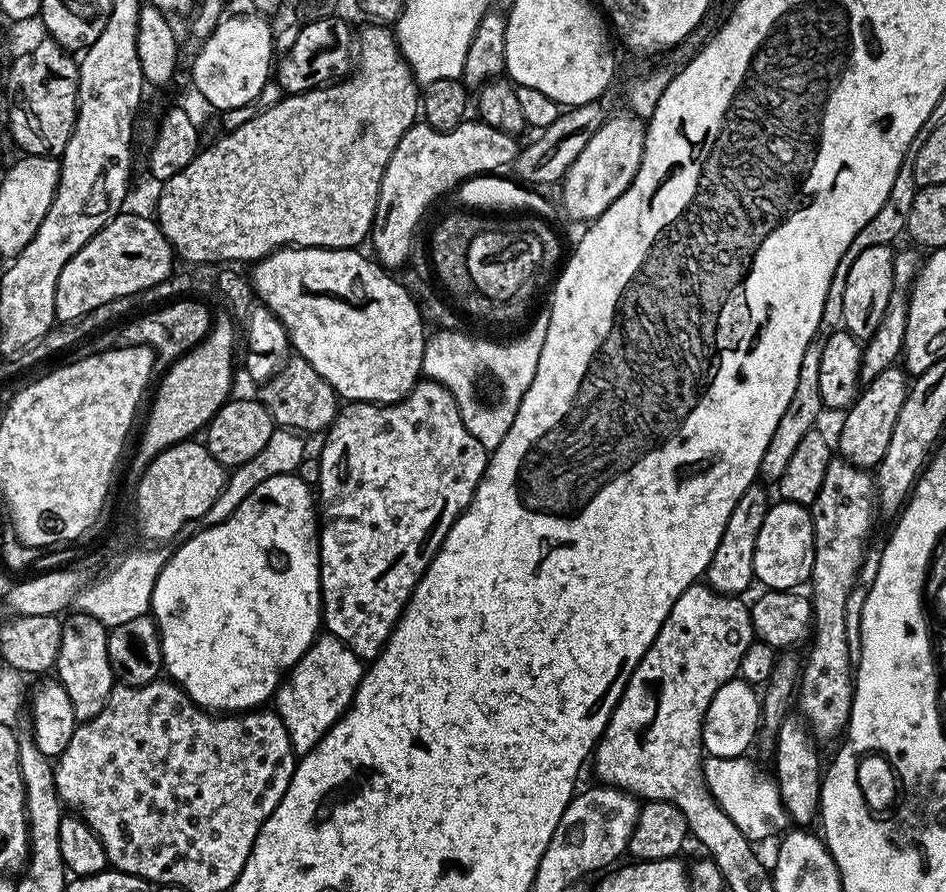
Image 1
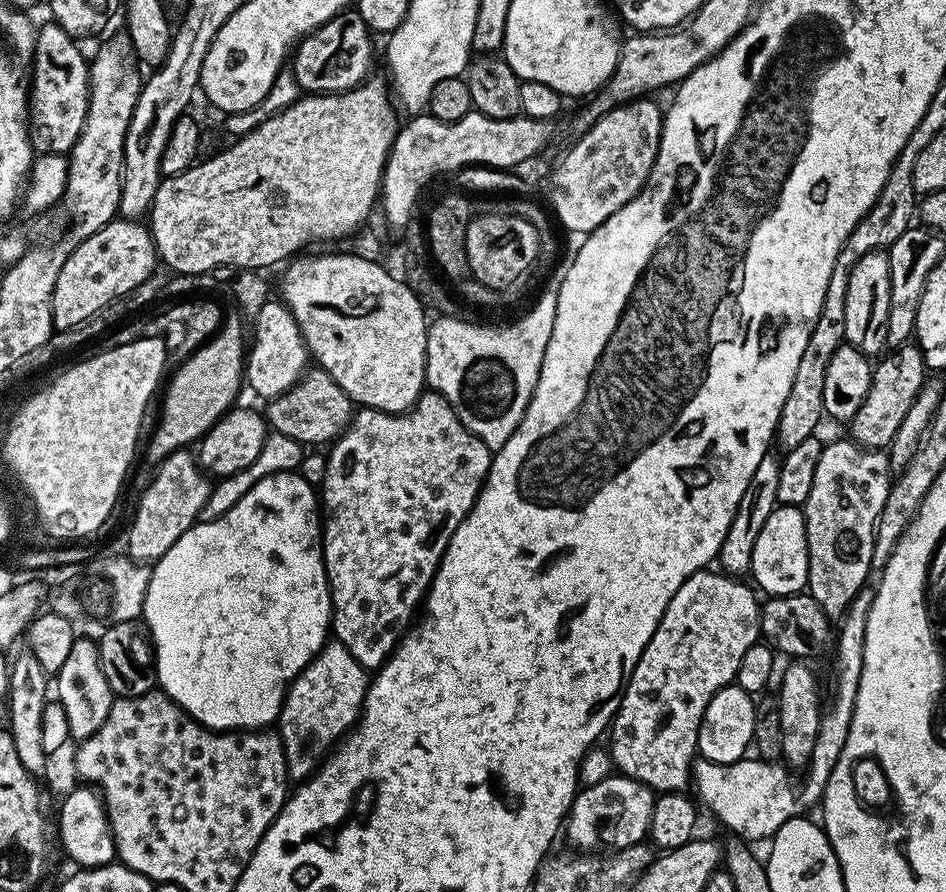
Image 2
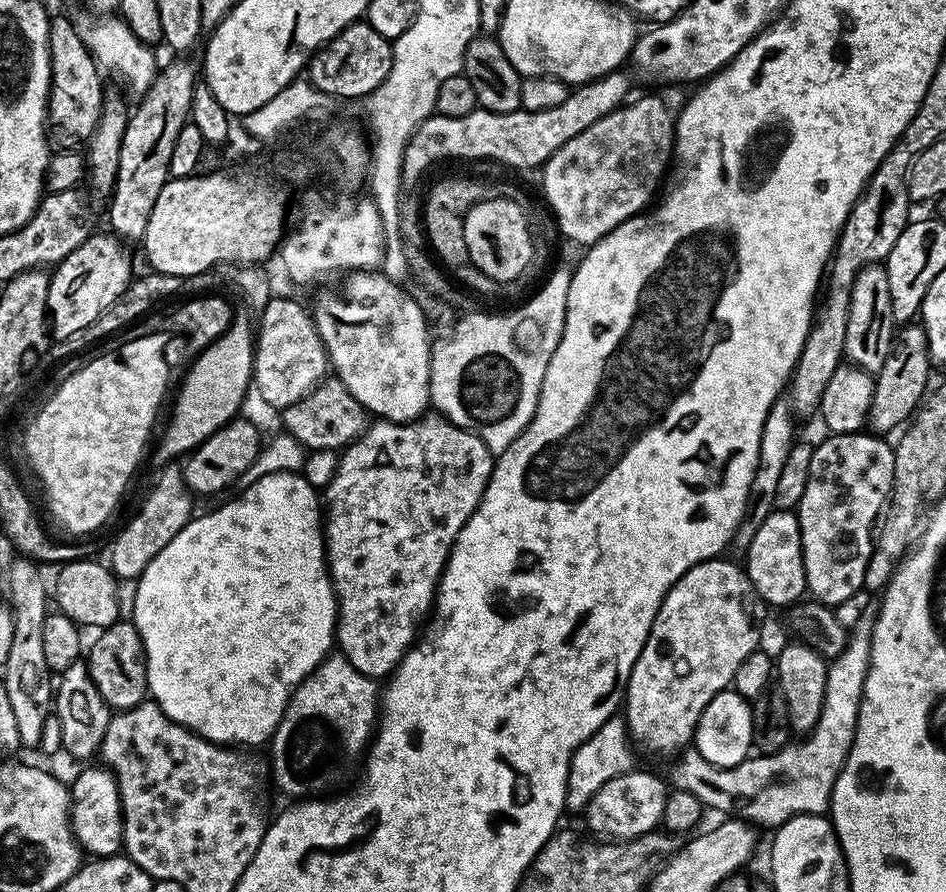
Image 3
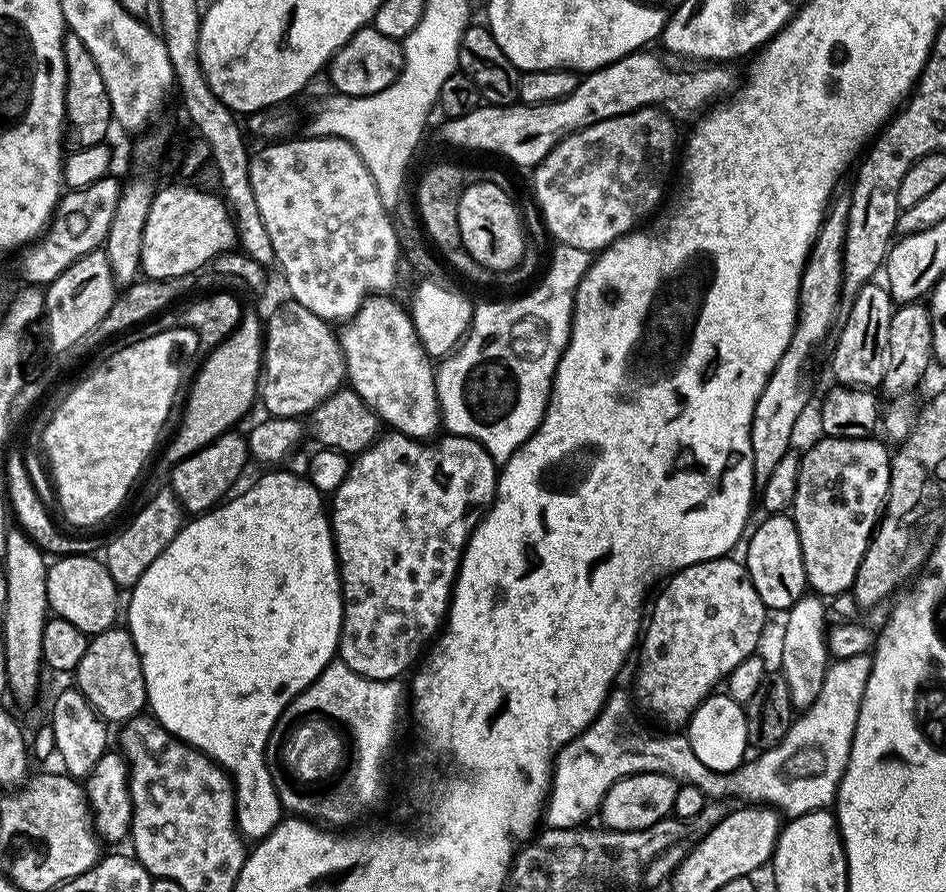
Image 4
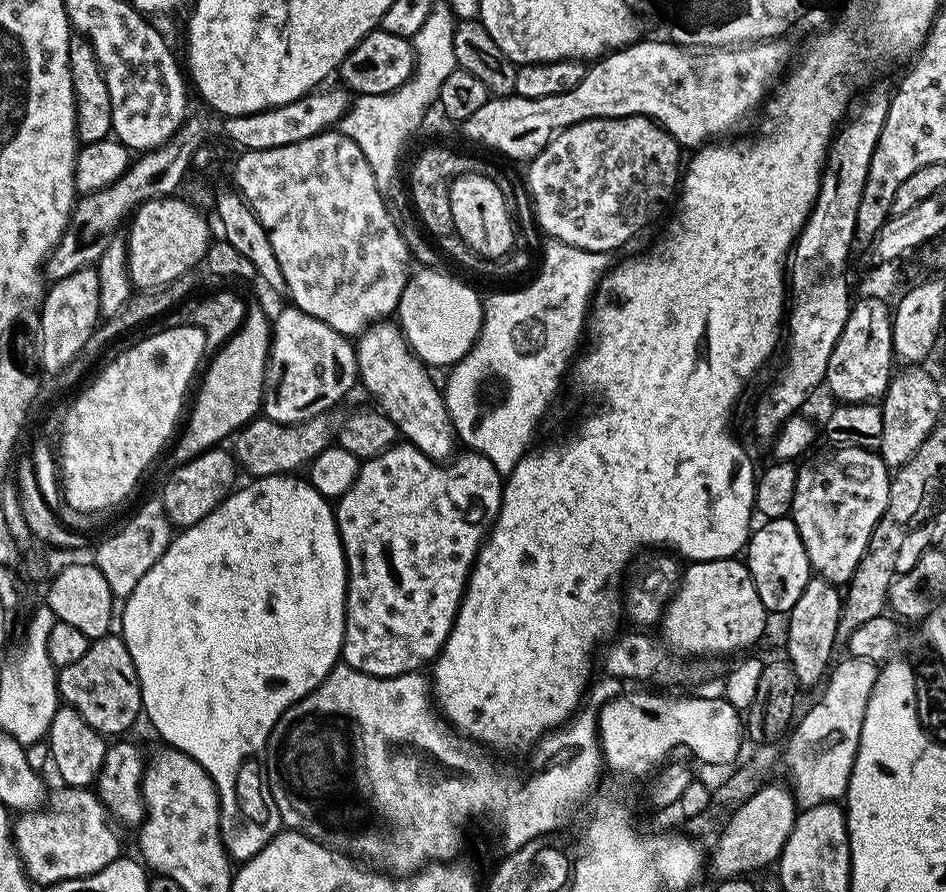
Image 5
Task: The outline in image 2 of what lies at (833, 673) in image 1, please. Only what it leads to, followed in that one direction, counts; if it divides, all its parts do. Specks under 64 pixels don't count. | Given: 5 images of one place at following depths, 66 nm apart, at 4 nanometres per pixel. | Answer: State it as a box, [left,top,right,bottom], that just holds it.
[802,438,893,618]

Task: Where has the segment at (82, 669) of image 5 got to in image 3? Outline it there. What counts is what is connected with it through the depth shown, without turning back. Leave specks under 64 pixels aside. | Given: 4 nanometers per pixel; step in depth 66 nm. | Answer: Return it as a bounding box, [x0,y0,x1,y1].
[86,618,149,710]

